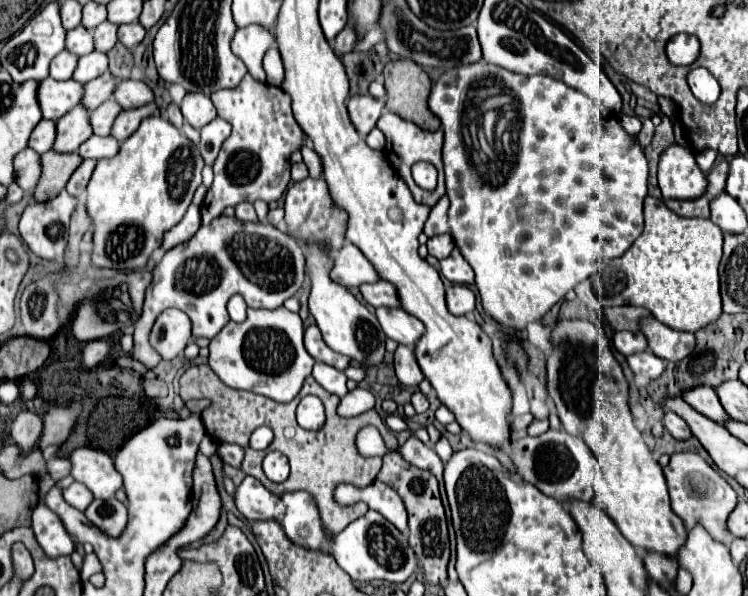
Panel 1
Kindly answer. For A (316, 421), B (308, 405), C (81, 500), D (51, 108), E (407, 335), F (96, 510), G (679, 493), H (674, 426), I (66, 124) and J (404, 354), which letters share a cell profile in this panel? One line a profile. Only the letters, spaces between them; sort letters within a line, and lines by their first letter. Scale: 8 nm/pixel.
A B
C
D
E
F
G
H
I
J

